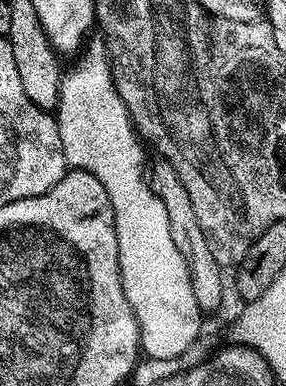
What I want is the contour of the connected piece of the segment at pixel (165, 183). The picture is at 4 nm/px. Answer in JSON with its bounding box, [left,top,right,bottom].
[147,159,222,312]

